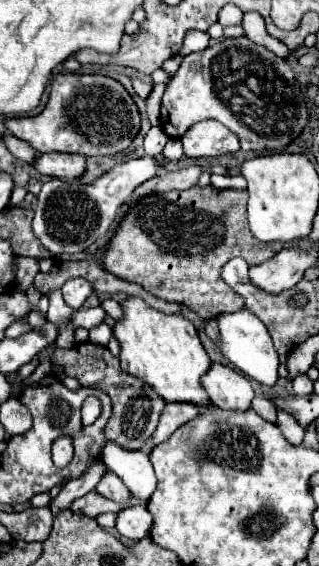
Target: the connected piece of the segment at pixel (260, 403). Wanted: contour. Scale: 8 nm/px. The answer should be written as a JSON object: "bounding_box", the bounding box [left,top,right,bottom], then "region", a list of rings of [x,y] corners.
{"bounding_box":[253,396,277,422],"region":[[[257,396],[257,398],[253,400],[253,410],[255,410],[263,420],[267,420],[267,422],[275,422],[275,420],[277,420],[277,408],[275,408],[275,404],[273,404],[271,400],[263,398],[263,396]]]}

